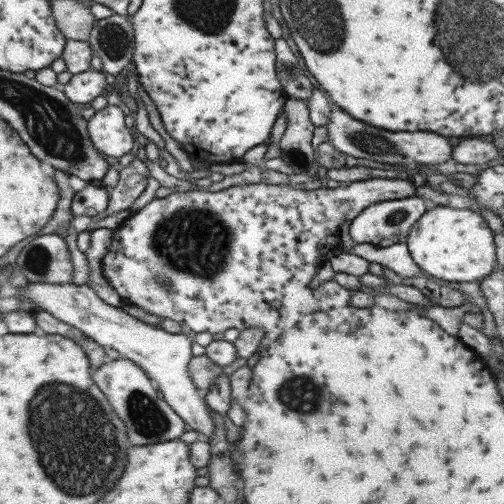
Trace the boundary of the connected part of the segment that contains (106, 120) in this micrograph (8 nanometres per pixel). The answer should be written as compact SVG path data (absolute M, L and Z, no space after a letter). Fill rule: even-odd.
M109 104L88 120L89 137L94 147L106 156L118 159L134 148L136 139L124 123L125 115L119 106Z

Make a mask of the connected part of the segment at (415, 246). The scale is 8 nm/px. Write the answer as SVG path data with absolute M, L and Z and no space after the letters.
M445 205L426 210L408 232L405 242L414 262L424 272L448 282L478 282L492 274L498 263L494 231L480 213L471 209L455 209Z

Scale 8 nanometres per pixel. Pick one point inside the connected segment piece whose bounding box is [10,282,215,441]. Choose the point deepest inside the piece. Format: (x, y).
(165, 357)

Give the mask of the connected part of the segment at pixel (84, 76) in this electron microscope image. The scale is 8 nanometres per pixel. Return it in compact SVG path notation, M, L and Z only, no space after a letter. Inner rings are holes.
M91 68L72 75L62 86L62 92L71 102L89 106L95 98L106 94L109 88L105 73Z

